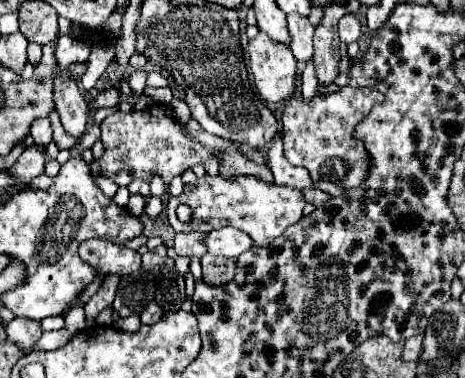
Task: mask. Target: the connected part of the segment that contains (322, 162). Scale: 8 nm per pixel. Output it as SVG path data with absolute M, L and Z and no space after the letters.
M345 86L335 94L315 96L311 102L303 102L299 96L291 98L281 114L281 132L285 142L285 158L309 170L313 186L329 196L341 196L347 188L357 188L365 180L369 168L369 154L353 140L355 126L371 112L375 104L381 104L385 96L375 88L351 88Z

